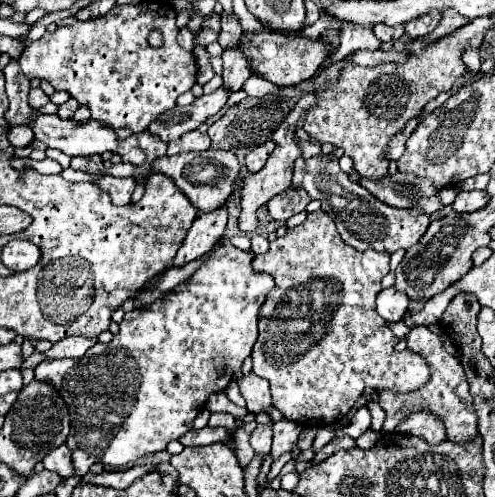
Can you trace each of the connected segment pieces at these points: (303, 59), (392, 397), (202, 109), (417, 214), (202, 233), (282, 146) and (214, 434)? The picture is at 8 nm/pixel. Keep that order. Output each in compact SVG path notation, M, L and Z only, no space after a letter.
M272 30L246 34L242 38L242 44L244 44L244 52L250 60L252 70L280 88L296 86L296 84L312 78L316 74L316 70L322 66L322 62L326 62L334 54L332 44L322 38L318 38L318 40L292 38L282 32L272 32Z
M412 326L410 334L408 334L408 348L414 352L424 354L426 362L430 364L432 376L428 386L416 390L416 392L408 392L408 394L392 394L392 392L380 392L380 406L386 412L386 422L382 432L394 432L398 422L402 422L402 418L406 418L410 412L418 412L420 408L430 410L434 416L438 416L444 426L446 426L446 436L450 442L458 442L460 446L464 446L466 442L472 442L474 438L478 438L478 414L474 410L474 400L472 394L468 390L468 382L466 382L466 374L462 364L446 352L444 344L440 342L438 334L434 334L428 326Z
M220 86L212 94L202 94L200 98L196 98L190 106L174 106L172 110L166 110L158 120L148 126L148 130L164 142L178 140L182 134L196 130L208 116L224 108L228 98L230 90Z
M326 156L306 160L306 176L302 188L312 200L324 202L322 210L332 218L338 218L334 222L342 240L362 252L378 250L394 254L400 248L408 250L422 238L426 226L430 226L430 216L426 212L422 212L420 208L392 208L384 202L378 202L374 194L370 194L360 184L352 182L348 174L342 174L338 160L328 160Z
M218 208L208 214L198 214L192 228L188 230L188 236L184 244L178 248L178 254L174 256L174 266L180 268L186 262L194 260L196 256L202 256L204 252L212 250L212 246L222 240L226 228L226 208Z
M304 94L296 106L292 108L292 112L288 114L288 120L282 122L282 126L272 134L272 140L278 144L276 150L270 154L266 166L258 172L258 174L252 174L248 178L244 178L244 184L242 184L242 212L240 212L240 230L244 232L252 232L258 224L256 220L256 210L266 204L270 198L282 194L282 190L290 188L290 182L292 182L292 170L294 170L294 160L298 156L302 156L302 150L298 148L294 136L296 136L296 128L298 128L298 120L314 106L318 104L318 96L316 94Z
M202 428L202 430L190 430L186 432L180 442L184 446L204 446L204 444L214 444L214 442L224 442L230 448L234 448L234 440L232 436L226 432L226 428Z

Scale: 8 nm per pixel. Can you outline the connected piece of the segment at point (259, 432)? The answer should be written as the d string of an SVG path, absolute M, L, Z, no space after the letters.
M260 426L252 432L250 436L250 444L254 448L256 454L260 454L262 458L270 456L270 446L272 446L272 428L270 426Z

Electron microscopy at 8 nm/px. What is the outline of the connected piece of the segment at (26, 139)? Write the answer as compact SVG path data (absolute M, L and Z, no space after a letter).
M22 124L22 126L12 126L10 128L10 134L8 134L8 140L10 140L10 144L12 146L28 146L28 144L32 144L32 140L34 140L34 134L32 134L32 130L30 130L30 126L26 126L26 124Z

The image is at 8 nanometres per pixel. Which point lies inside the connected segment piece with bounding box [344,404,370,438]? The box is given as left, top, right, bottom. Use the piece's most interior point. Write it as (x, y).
(360, 423)

